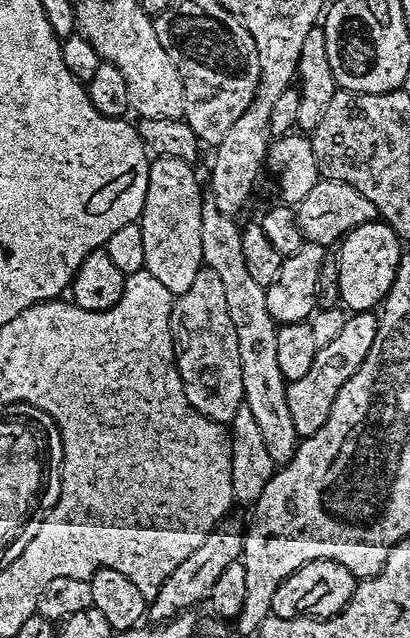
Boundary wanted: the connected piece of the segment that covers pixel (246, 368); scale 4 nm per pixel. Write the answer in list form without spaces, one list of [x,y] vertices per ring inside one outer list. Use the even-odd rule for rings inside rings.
[[[213,199],[204,200],[201,211],[201,243],[199,252],[204,266],[217,271],[225,286],[225,303],[229,307],[229,319],[237,331],[237,351],[241,351],[241,383],[245,407],[253,411],[257,427],[269,447],[269,455],[276,463],[285,463],[295,454],[301,438],[295,429],[293,415],[289,413],[287,398],[288,378],[283,376],[277,363],[277,331],[279,325],[269,315],[267,290],[245,267],[245,254],[241,251],[240,222],[232,214],[223,213]]]

